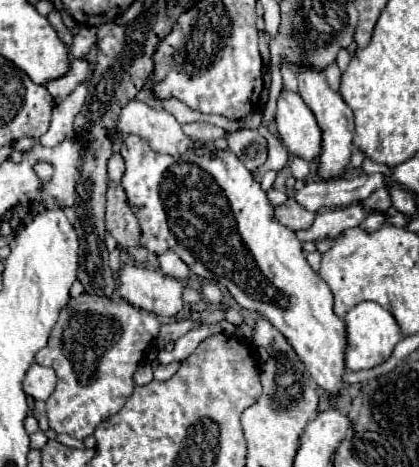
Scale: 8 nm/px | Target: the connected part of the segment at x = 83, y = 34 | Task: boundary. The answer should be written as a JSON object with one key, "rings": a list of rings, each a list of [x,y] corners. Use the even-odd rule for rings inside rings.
{"rings":[[[81,27],[81,31],[73,37],[73,47],[71,47],[71,55],[75,59],[87,59],[91,47],[97,41],[97,29],[95,27]]]}

